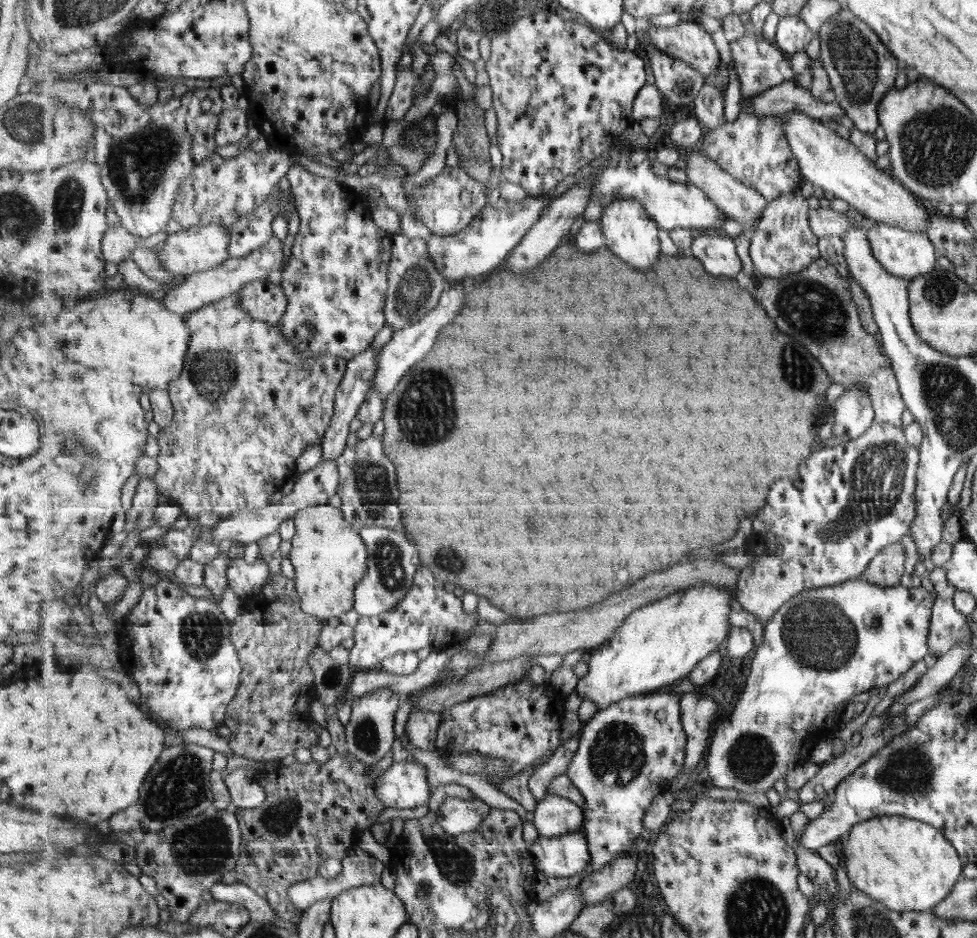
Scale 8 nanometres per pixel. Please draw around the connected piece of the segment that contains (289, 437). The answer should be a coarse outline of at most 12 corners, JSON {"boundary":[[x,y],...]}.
{"boundary":[[235,292],[189,314],[155,480],[261,510],[323,443],[349,361]]}

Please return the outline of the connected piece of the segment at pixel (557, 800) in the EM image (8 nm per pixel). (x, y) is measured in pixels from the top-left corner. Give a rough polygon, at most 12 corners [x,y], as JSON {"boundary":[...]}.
{"boundary":[[546,792],[531,816],[541,837],[583,830],[584,808]]}

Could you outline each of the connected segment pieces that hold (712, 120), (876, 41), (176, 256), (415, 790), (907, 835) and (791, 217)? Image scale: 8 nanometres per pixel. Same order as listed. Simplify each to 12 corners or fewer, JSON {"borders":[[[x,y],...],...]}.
{"borders":[[[704,84],[693,100],[706,131],[727,124],[723,91]],[[845,4],[820,59],[855,128],[875,134],[897,58]],[[194,226],[167,236],[167,272],[185,277],[225,264],[230,228]],[[393,762],[374,789],[389,808],[429,805],[427,767]],[[885,815],[844,842],[851,884],[896,912],[953,889],[954,845]],[[799,188],[750,235],[758,274],[782,279],[826,254]]]}

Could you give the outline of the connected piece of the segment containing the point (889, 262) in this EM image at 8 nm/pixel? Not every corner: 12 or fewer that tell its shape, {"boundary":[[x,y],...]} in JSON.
{"boundary":[[878,223],[867,233],[874,257],[909,281],[934,270],[925,233]]}

